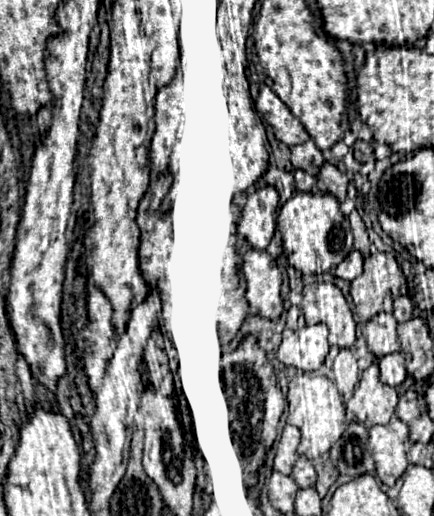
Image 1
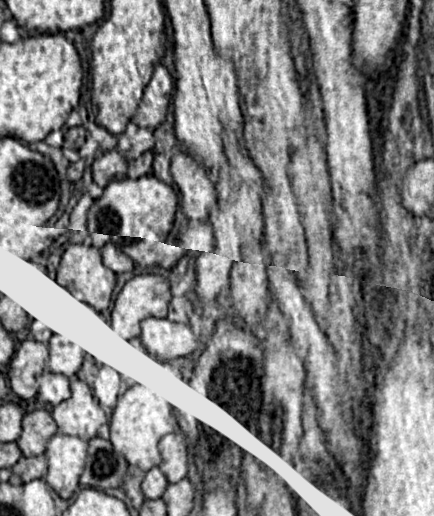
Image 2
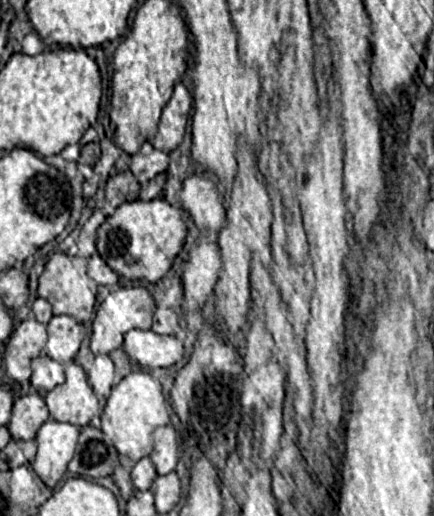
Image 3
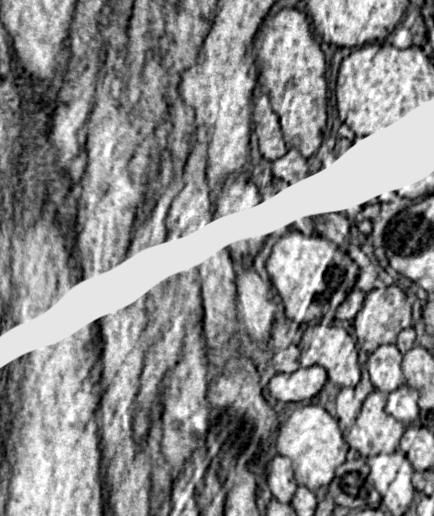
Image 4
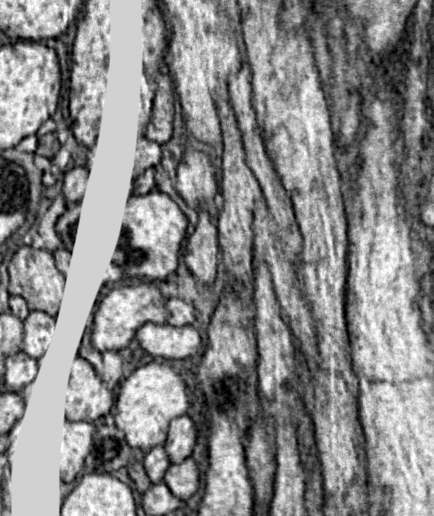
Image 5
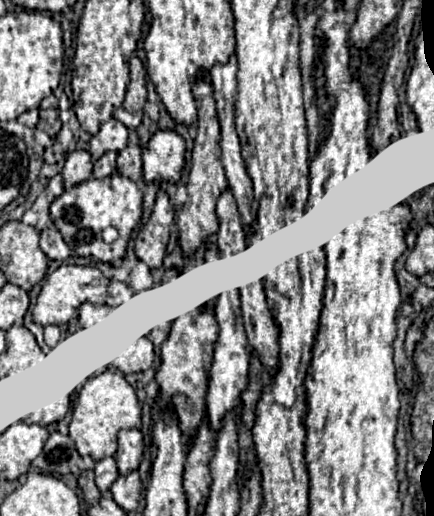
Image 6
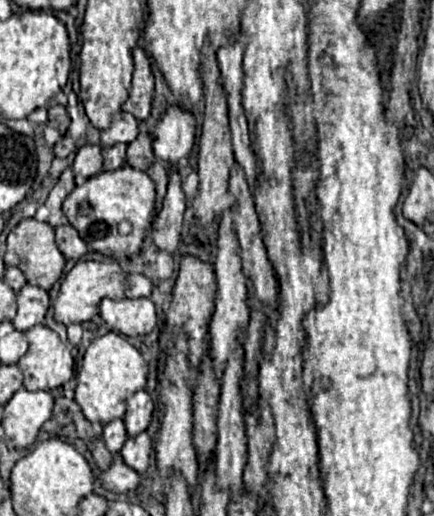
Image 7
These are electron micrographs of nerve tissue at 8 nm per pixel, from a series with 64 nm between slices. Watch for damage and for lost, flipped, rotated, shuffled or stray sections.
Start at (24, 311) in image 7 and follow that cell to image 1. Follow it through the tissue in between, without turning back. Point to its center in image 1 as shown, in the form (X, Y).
(379, 333)

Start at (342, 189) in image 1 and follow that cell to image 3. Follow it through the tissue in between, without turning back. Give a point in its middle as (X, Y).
(122, 188)

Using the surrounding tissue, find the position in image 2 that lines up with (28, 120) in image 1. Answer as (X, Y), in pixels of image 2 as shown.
(375, 80)

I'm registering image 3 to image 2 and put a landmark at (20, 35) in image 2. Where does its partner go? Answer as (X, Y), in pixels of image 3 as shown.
(41, 49)

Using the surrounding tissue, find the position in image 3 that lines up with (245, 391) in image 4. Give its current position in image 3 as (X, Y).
(206, 356)

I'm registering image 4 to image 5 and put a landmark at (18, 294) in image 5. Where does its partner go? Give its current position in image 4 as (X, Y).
(404, 328)

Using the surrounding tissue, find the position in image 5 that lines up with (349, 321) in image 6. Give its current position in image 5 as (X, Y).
(375, 284)

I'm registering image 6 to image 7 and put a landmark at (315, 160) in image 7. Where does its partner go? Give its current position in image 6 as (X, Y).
(304, 179)

